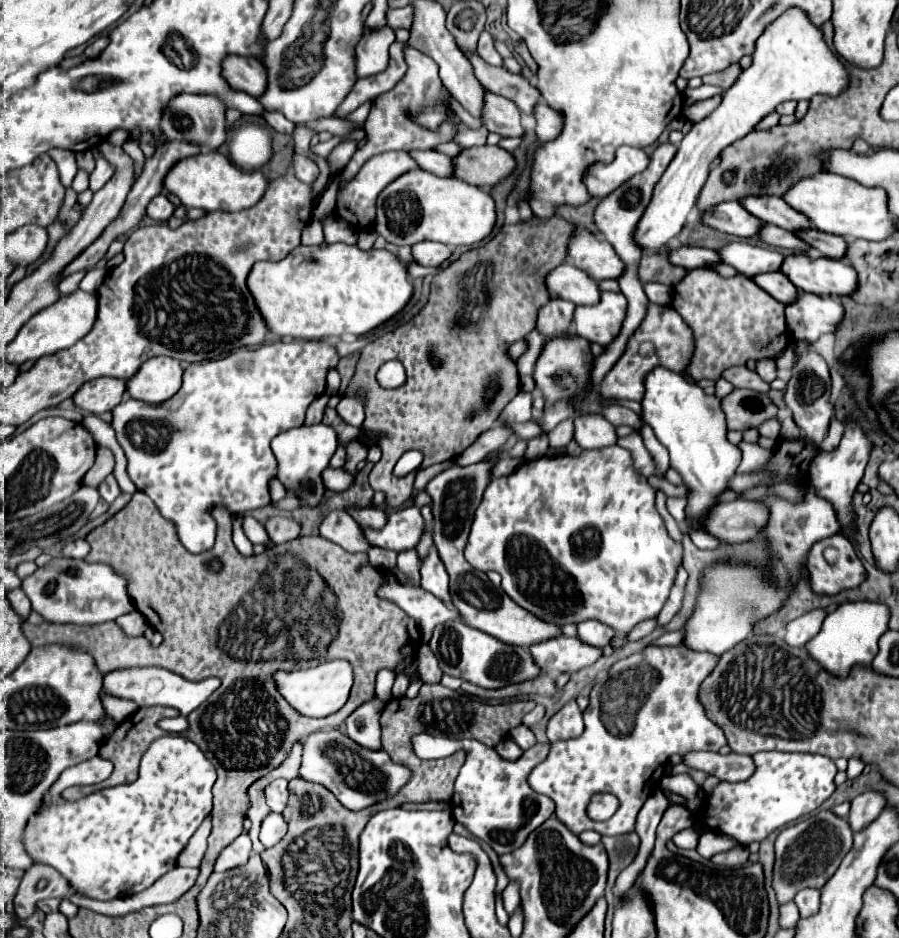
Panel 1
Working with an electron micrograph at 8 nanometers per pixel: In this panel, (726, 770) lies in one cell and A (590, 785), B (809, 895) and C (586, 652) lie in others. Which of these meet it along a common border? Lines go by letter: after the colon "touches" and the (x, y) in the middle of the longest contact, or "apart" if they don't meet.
A: touches (701, 751)
B: apart
C: apart

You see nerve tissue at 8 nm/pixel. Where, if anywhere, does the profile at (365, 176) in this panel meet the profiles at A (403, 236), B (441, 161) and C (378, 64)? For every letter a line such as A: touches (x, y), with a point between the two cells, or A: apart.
A: touches (386, 187)
B: touches (413, 159)
C: apart

